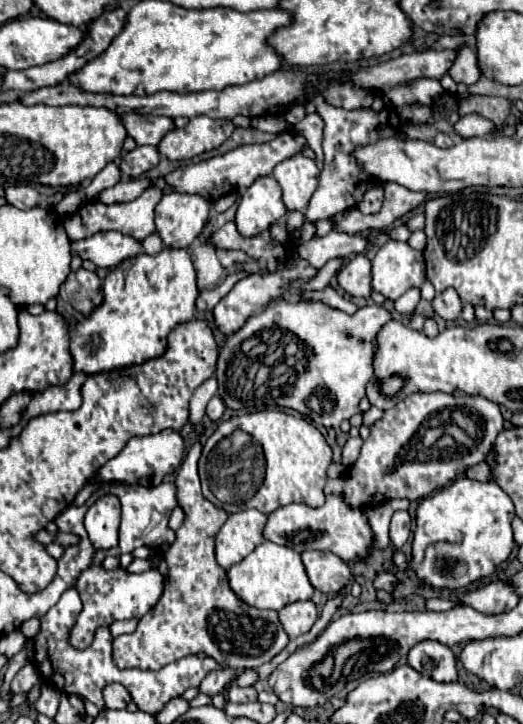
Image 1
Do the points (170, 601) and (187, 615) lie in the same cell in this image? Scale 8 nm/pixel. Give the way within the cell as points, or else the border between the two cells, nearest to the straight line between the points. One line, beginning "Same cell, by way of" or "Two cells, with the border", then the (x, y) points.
Same cell, by way of (179, 608)

